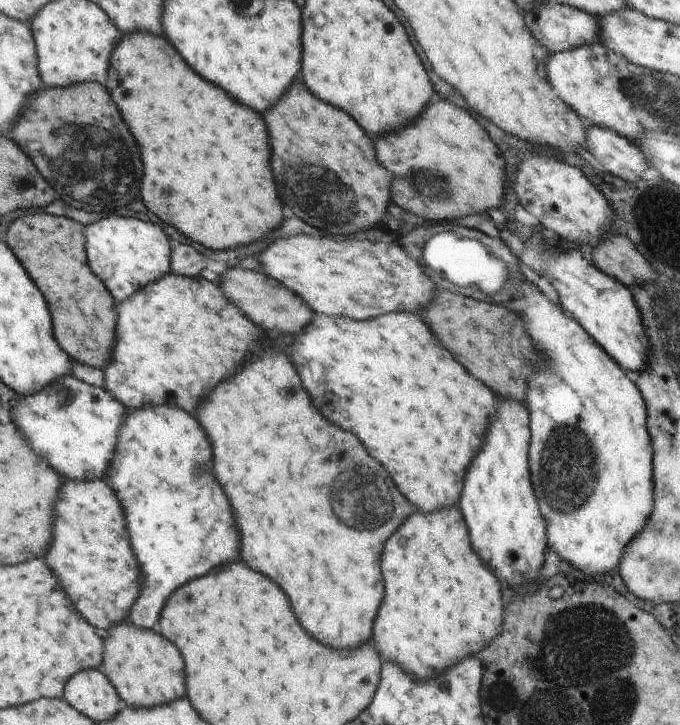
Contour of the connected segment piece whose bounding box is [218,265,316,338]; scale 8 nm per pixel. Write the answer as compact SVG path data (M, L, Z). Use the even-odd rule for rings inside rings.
M237 265L221 275L222 280L218 286L223 293L266 332L290 338L301 333L315 319L316 313L296 293L264 273L245 270Z

